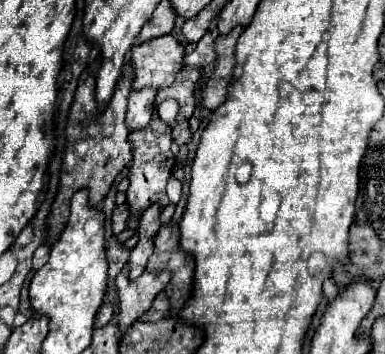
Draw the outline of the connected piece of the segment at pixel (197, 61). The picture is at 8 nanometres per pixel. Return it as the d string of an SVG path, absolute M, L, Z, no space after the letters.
M215 17L209 26L209 29L200 39L200 43L196 45L196 51L192 51L186 59L184 59L184 65L200 65L200 67L204 67L204 65L210 65L214 59L216 59L216 49L214 49L214 41L216 41L216 37L219 35L219 31L217 28L218 18Z

